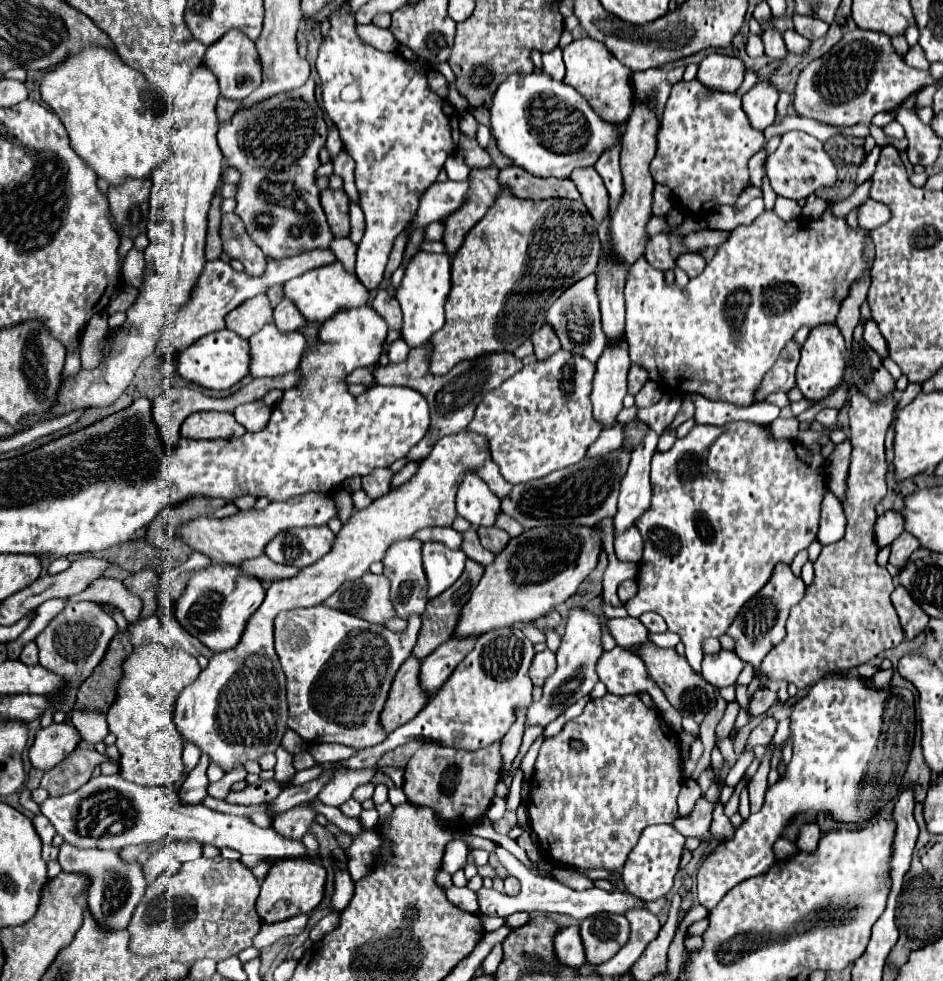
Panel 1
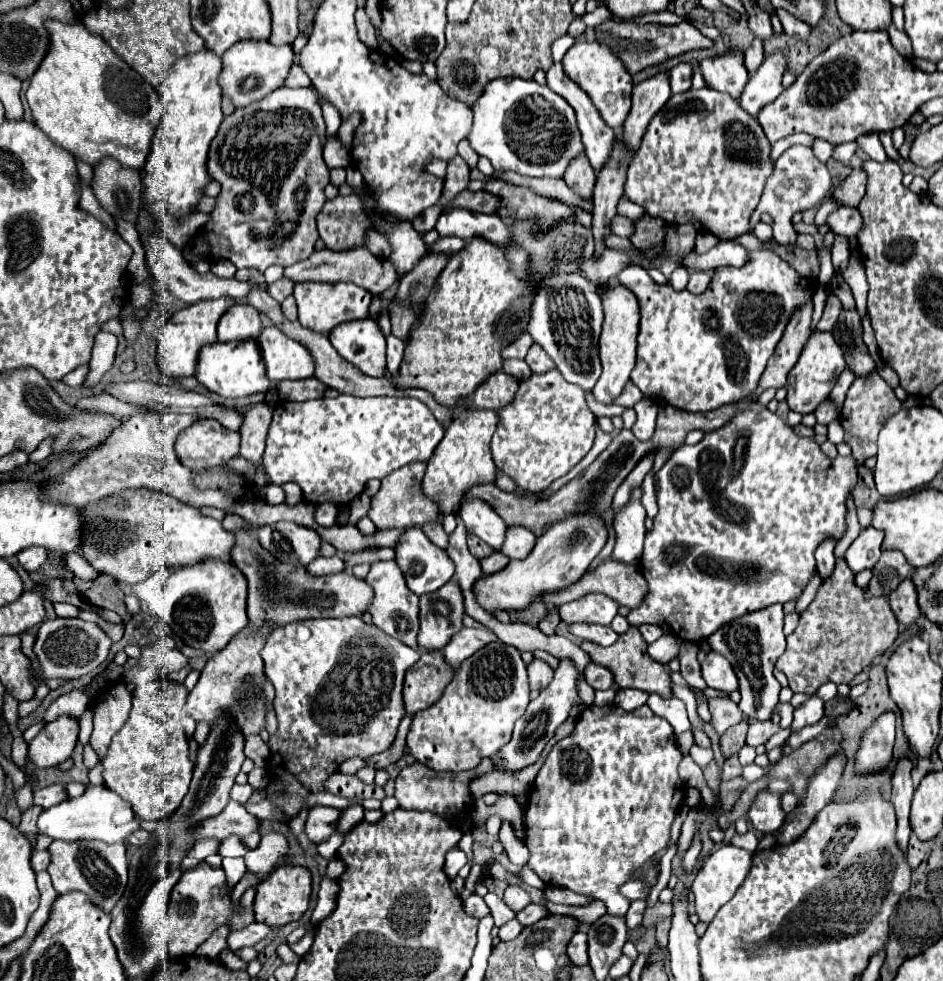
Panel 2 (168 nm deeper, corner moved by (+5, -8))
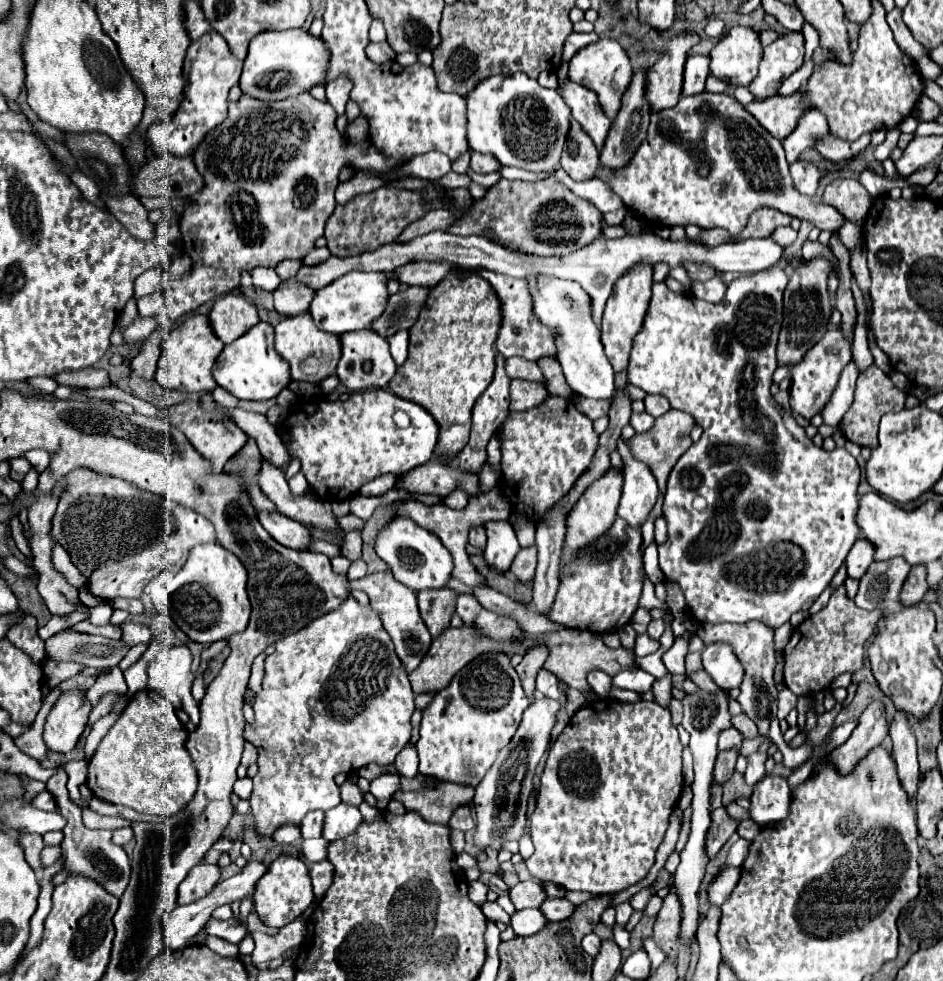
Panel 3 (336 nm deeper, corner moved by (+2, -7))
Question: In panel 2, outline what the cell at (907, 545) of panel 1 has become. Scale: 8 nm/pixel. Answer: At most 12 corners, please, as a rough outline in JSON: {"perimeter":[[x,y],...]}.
{"perimeter":[[884,551],[868,597],[888,597],[912,573],[904,553]]}

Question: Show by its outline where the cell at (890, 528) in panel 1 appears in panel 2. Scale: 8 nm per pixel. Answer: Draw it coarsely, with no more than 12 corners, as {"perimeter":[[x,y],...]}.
{"perimeter":[[862,529],[846,551],[854,573],[872,569],[880,559],[884,533]]}

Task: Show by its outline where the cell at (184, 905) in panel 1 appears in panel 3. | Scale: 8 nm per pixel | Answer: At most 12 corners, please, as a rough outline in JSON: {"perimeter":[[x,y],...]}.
{"perimeter":[[197,864],[179,886],[179,904],[207,896],[219,882],[219,866]]}

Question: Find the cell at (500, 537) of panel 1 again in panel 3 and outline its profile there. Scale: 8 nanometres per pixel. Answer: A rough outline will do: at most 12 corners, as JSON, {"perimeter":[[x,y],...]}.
{"perimeter":[[481,524],[471,528],[469,544],[485,548],[487,534]]}

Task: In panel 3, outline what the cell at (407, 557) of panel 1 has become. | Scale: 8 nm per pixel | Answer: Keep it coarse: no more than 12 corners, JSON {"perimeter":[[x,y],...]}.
{"perimeter":[[389,570],[355,580],[411,674],[433,642],[417,594]]}

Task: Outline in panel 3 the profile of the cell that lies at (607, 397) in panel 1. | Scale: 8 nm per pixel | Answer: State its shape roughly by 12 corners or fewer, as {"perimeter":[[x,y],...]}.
{"perimeter":[[653,264],[615,282],[601,342],[615,372],[629,364],[649,308]]}

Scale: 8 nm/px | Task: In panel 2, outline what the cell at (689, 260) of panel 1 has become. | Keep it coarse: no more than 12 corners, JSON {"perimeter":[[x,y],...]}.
{"perimeter":[[692,271],[686,289],[702,293],[710,283],[710,275]]}

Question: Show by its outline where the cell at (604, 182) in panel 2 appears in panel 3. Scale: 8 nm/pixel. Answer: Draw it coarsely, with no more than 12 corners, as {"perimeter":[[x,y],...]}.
{"perimeter":[[647,68],[633,74],[601,150],[601,164],[625,166],[645,140]]}

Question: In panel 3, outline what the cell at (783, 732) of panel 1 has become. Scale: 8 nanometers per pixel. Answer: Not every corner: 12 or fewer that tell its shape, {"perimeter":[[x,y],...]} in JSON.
{"perimeter":[[789,688],[779,690],[777,718],[783,720],[797,704]]}

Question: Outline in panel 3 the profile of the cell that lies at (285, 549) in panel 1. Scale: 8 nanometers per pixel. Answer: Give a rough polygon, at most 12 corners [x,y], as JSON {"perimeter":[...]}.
{"perimeter":[[257,512],[261,526],[283,546],[305,550],[309,532],[279,512]]}

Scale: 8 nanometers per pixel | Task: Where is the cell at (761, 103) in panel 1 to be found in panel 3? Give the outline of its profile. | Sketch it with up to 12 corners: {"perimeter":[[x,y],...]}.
{"perimeter":[[803,32],[779,36],[765,48],[749,90],[759,100],[775,96],[801,68]]}

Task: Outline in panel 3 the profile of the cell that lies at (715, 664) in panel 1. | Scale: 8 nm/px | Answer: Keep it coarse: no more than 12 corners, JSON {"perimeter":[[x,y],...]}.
{"perimeter":[[731,644],[703,650],[703,668],[723,688],[739,688],[743,666]]}

